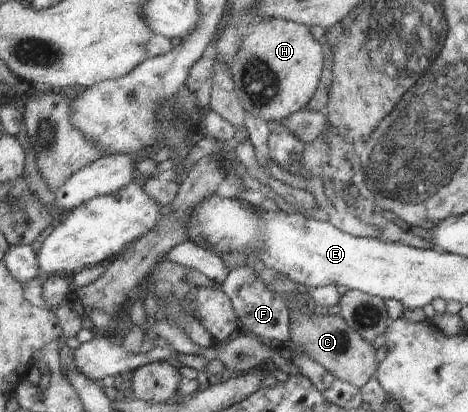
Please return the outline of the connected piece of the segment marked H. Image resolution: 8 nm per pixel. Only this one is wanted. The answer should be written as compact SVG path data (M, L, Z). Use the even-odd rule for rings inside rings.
M267 18L249 27L242 37L240 50L231 65L231 77L240 104L246 113L272 123L280 123L285 118L308 107L309 100L317 91L325 66L320 41L315 40L309 27L286 19Z

